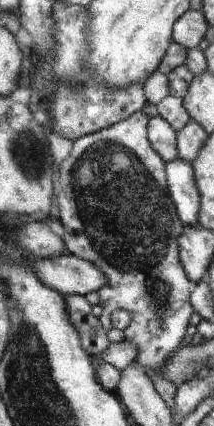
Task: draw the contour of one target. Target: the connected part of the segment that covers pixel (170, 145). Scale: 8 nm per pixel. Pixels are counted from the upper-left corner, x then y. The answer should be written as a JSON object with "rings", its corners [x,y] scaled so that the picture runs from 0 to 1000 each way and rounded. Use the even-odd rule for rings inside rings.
{"rings":[[[743,270],[692,284],[687,322],[696,336],[771,383],[832,373],[822,312],[813,298],[799,298],[799,291]]]}

